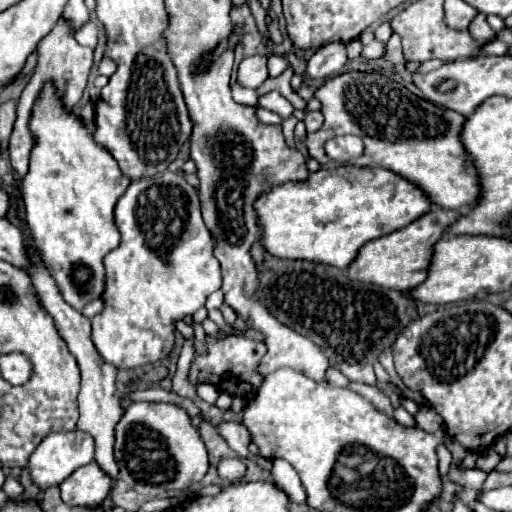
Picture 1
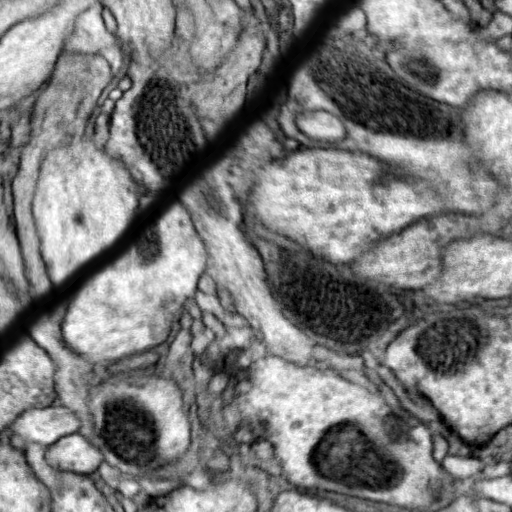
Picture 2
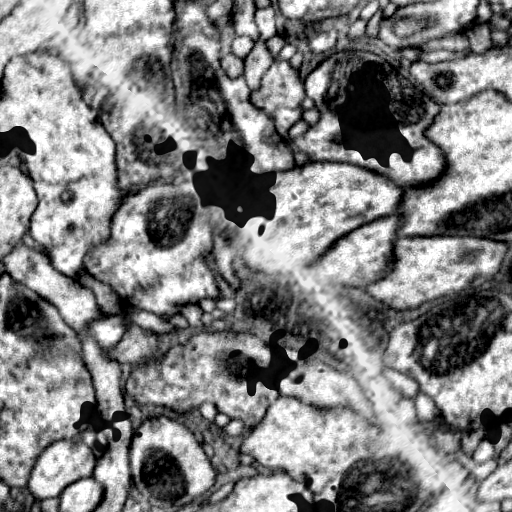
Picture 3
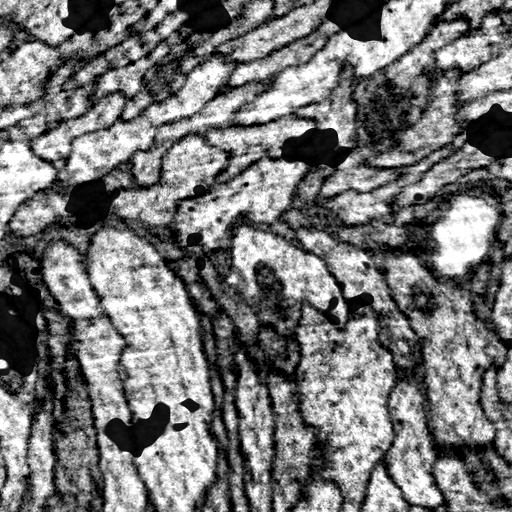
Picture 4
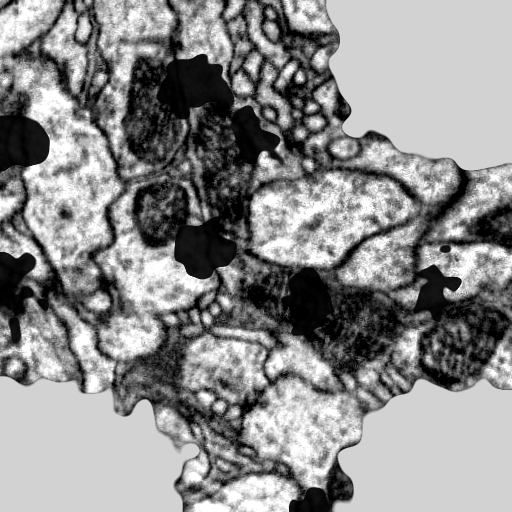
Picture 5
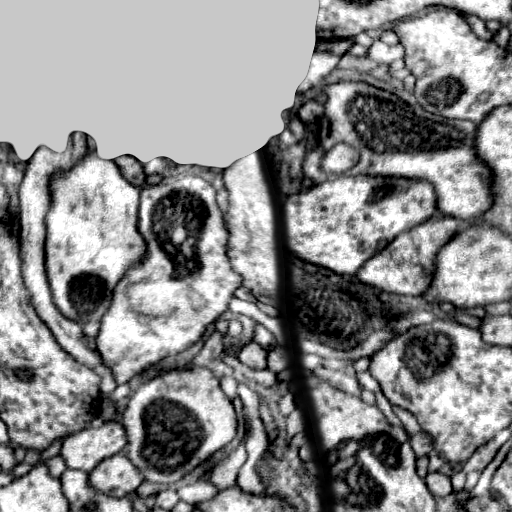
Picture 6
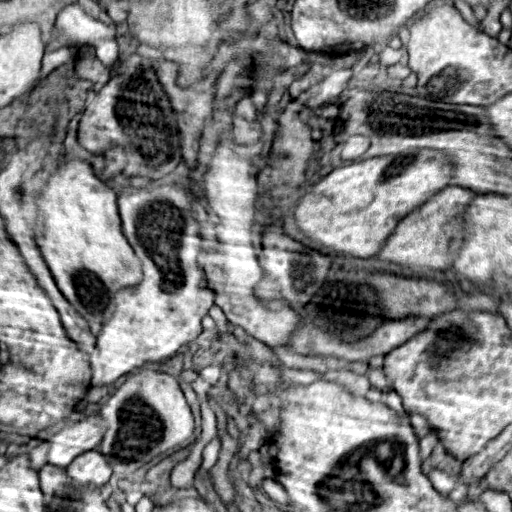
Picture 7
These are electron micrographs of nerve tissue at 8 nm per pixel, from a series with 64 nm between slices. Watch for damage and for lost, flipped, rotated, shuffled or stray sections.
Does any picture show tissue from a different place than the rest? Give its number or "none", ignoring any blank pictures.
4

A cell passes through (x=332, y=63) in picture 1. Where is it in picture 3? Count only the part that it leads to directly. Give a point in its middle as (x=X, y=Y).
(x=319, y=43)

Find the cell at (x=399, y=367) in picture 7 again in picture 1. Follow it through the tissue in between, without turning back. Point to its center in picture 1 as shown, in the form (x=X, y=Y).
(x=475, y=365)

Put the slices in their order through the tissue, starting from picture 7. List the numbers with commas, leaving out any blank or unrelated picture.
7, 6, 2, 1, 5, 3

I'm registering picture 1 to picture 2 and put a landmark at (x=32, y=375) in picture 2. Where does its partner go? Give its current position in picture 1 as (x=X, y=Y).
(x=60, y=392)

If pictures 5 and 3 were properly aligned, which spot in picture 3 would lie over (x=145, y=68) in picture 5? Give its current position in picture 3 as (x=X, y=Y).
(x=136, y=60)

